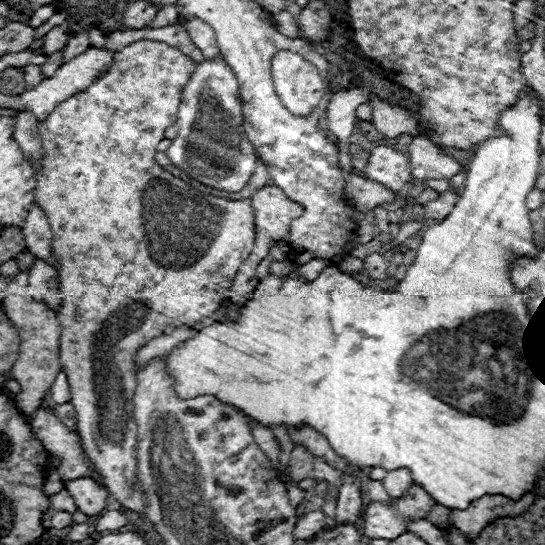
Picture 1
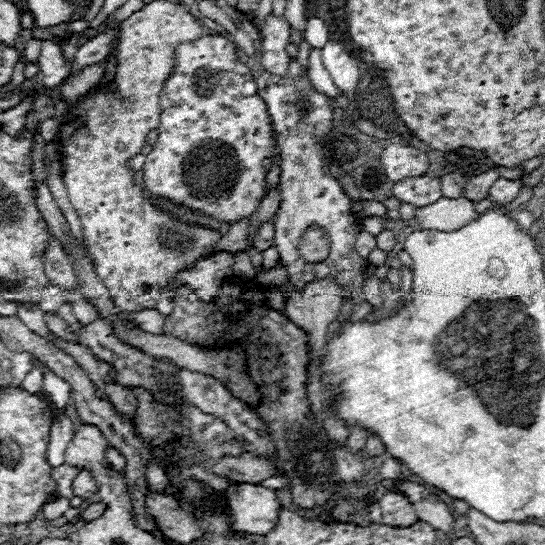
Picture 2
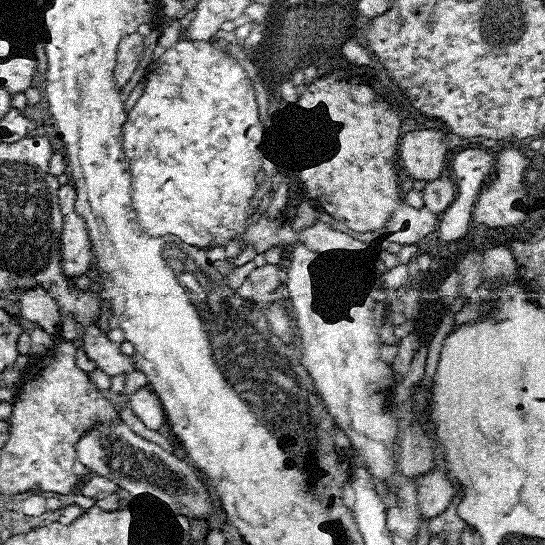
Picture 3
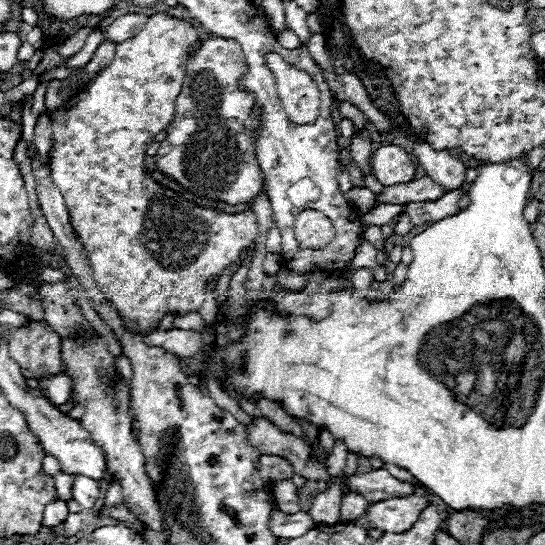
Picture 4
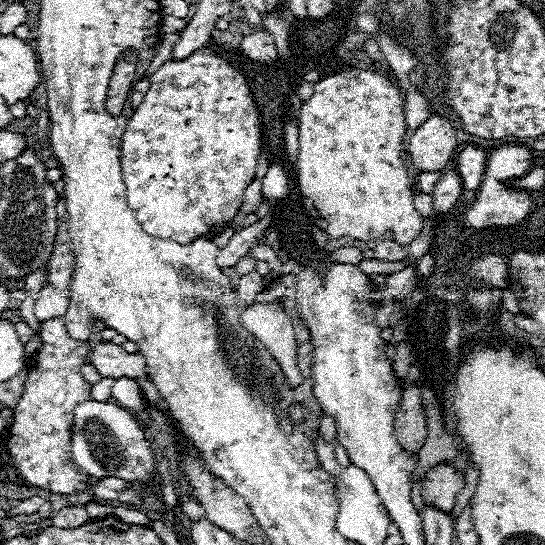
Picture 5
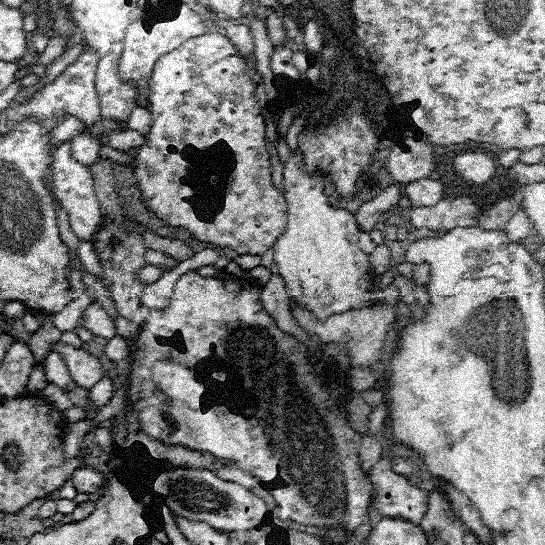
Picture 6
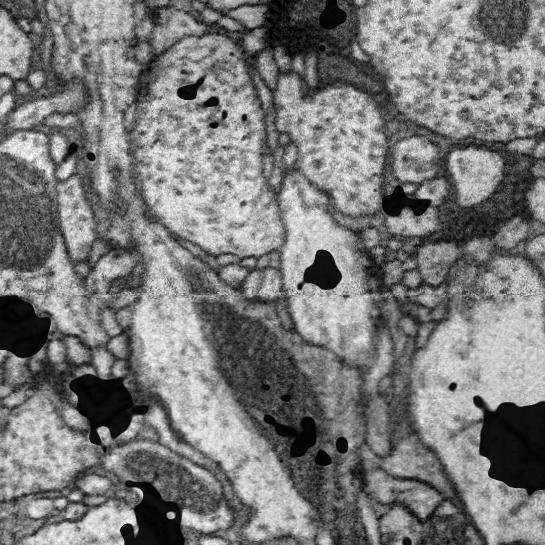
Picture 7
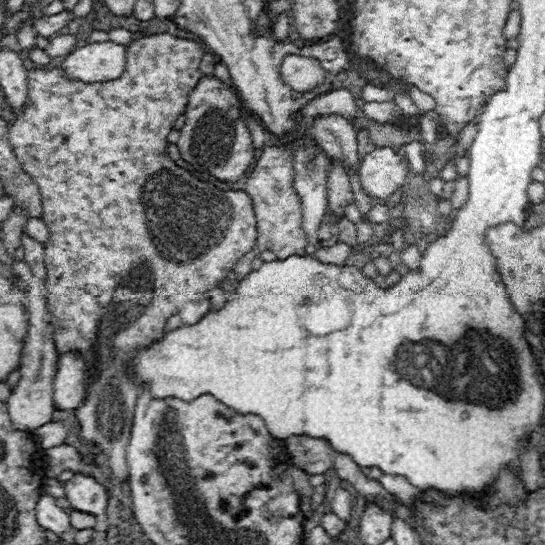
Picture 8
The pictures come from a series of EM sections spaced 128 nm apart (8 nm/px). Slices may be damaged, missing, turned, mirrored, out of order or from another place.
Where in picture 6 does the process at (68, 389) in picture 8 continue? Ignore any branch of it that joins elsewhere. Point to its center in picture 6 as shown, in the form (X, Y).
(58, 374)

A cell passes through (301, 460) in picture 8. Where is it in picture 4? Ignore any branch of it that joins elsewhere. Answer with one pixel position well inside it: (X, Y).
(272, 469)

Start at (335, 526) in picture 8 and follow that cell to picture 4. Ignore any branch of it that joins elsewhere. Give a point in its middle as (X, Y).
(287, 527)

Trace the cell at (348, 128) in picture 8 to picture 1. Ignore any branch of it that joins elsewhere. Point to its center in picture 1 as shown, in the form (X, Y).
(366, 195)

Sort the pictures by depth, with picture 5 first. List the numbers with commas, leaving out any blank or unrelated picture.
5, 3, 7, 6, 2, 4, 1, 8

